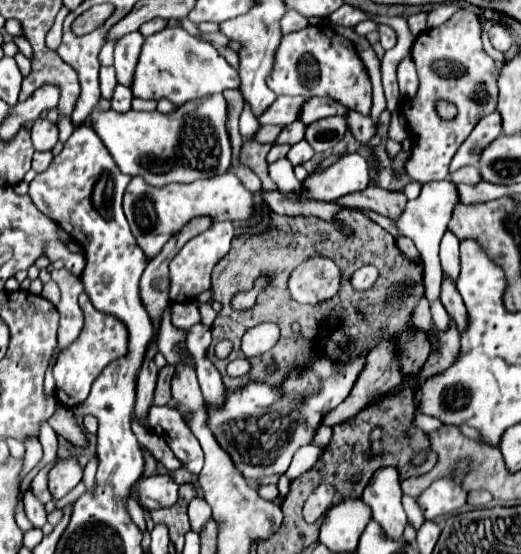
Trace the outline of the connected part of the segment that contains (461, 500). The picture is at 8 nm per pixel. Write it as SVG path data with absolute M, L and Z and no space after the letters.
M460 462L455 470L455 478L441 478L437 482L433 482L419 498L419 506L425 512L427 520L433 520L437 516L443 514L451 514L453 510L459 510L465 502L467 502L467 492L459 486L459 478L463 476L463 472L467 470L469 463Z

